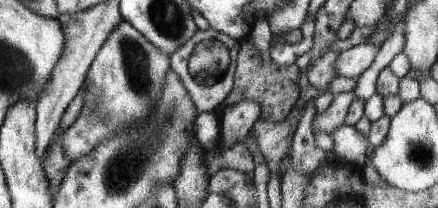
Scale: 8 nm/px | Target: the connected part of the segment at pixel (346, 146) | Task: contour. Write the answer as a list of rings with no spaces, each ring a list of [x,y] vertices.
[[[340,126],[331,131],[333,153],[346,159],[350,163],[356,163],[361,168],[368,161],[370,145],[368,139],[364,139],[352,126]]]

